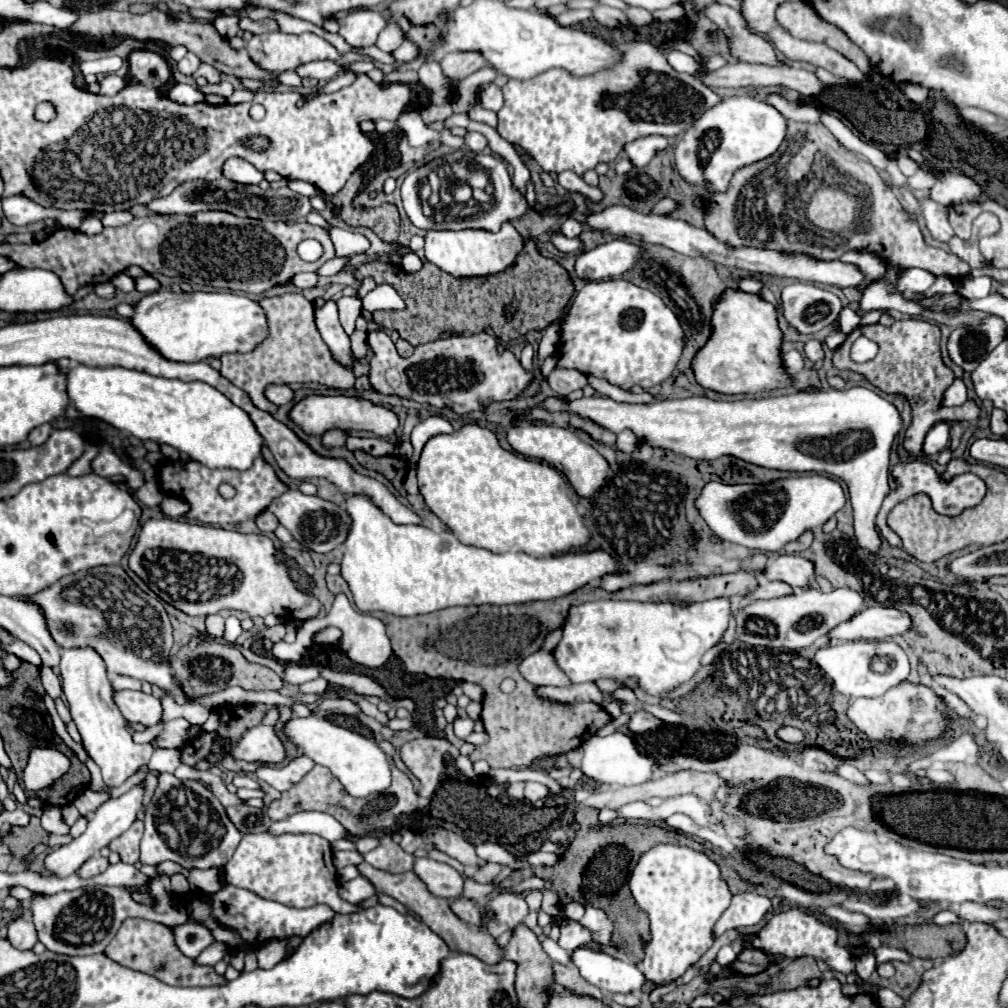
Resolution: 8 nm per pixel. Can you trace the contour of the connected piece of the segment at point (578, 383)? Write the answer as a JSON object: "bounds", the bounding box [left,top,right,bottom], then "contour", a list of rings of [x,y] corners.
{"bounds":[548,370,588,396],"contour":[[[554,370],[548,382],[558,396],[568,396],[572,390],[588,386],[588,376],[576,370]]]}

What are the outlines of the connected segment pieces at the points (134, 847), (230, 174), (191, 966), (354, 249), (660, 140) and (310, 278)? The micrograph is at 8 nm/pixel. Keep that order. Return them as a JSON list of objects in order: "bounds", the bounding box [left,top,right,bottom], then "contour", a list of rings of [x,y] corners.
[{"bounds":[110,820,142,864],"contour":[[[136,820],[128,832],[124,832],[120,838],[112,840],[110,850],[118,852],[122,862],[136,864],[138,862],[138,842],[140,842],[140,838],[142,838],[142,822]]]},{"bounds":[222,156,264,184],"contour":[[[238,156],[228,158],[222,174],[224,174],[224,178],[238,182],[238,184],[260,184],[260,180],[264,178],[264,174],[258,172],[248,160],[238,158]]]},{"bounds":[104,918,228,986],"contour":[[[126,918],[118,934],[114,936],[114,940],[106,946],[104,954],[126,968],[146,972],[170,986],[224,986],[228,984],[228,980],[216,974],[212,966],[196,964],[194,958],[184,956],[180,948],[176,946],[172,928],[158,924],[158,922],[144,920],[144,918]]]},{"bounds":[328,226,368,256],"contour":[[[336,226],[328,228],[328,234],[334,242],[336,248],[336,256],[352,256],[352,254],[362,254],[368,248],[368,240],[362,234],[350,232],[350,230],[342,230]]]},{"bounds":[624,136,668,168],"contour":[[[644,136],[644,138],[638,138],[624,146],[632,164],[640,166],[640,168],[646,166],[658,152],[662,152],[666,148],[668,148],[668,140],[664,136]]]},{"bounds":[288,272,318,288],"contour":[[[298,272],[298,274],[294,274],[288,280],[288,286],[294,286],[294,288],[314,288],[316,280],[318,280],[318,276],[314,272]]]}]

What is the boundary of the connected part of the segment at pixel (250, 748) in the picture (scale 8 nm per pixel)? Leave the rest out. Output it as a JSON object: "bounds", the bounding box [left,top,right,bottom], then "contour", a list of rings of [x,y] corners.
{"bounds":[206,708,286,765],"contour":[[[270,708],[260,724],[250,728],[240,740],[230,742],[222,736],[214,736],[210,754],[206,756],[206,762],[220,764],[224,756],[232,756],[236,760],[255,762],[259,764],[274,765],[286,760],[286,746],[280,740],[276,732],[280,712],[278,708]]]}

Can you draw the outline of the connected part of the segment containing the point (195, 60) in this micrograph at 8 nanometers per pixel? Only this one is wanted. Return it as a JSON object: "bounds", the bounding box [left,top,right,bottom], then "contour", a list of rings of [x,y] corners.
{"bounds":[178,52,202,74],"contour":[[[188,52],[180,62],[178,62],[178,70],[182,72],[182,74],[194,74],[196,70],[198,70],[198,66],[200,66],[202,62],[200,62],[200,58],[196,56],[196,54],[192,54],[192,52]]]}

